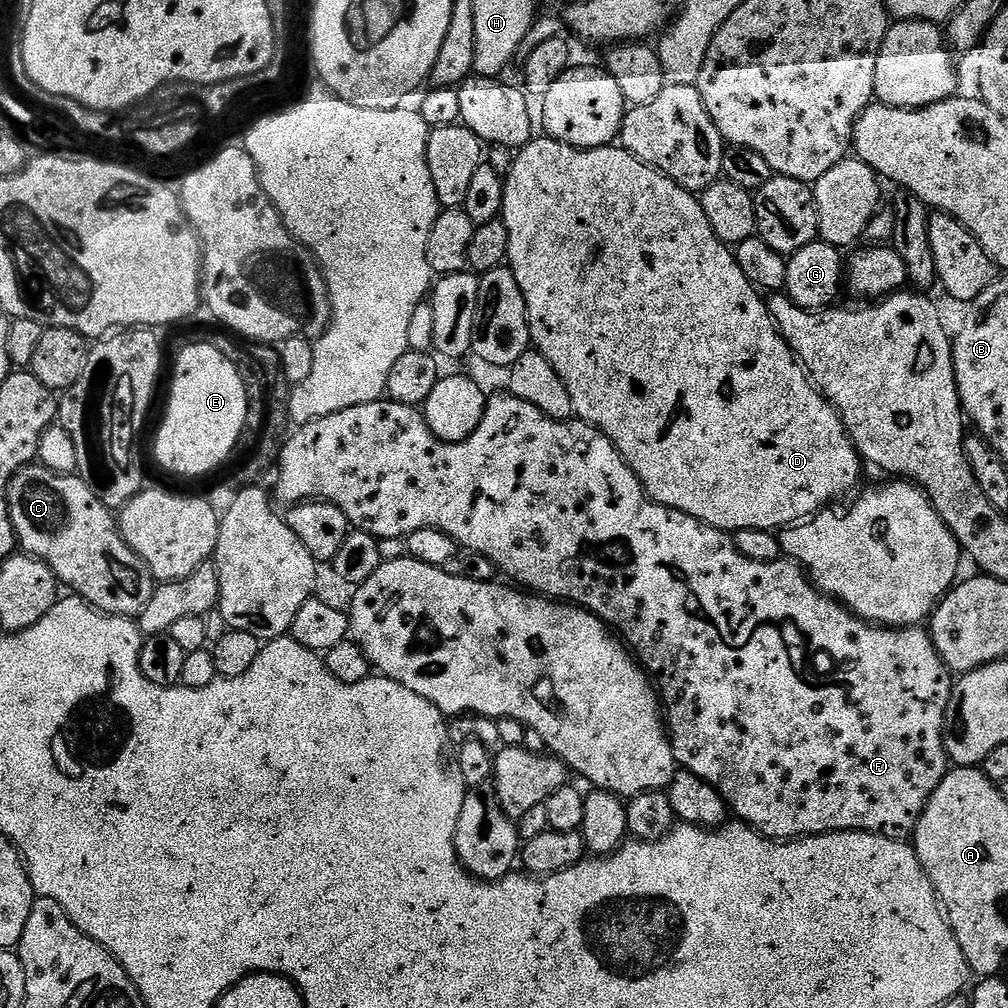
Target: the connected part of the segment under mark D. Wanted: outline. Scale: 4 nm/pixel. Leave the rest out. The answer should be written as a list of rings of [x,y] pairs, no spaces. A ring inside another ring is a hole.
[[[534,138],[529,144],[519,149],[515,153],[512,161],[512,169],[504,180],[504,207],[502,209],[502,219],[508,231],[508,259],[507,267],[511,268],[514,278],[524,295],[526,310],[528,311],[528,329],[532,335],[532,344],[535,351],[542,353],[546,362],[554,366],[558,378],[566,386],[566,394],[570,394],[573,413],[581,421],[587,422],[592,427],[610,438],[610,442],[618,450],[618,454],[628,463],[630,470],[640,479],[640,484],[644,492],[655,504],[661,504],[667,508],[678,510],[682,514],[690,514],[690,518],[698,518],[698,522],[709,524],[712,528],[719,528],[720,531],[735,534],[747,528],[766,528],[769,530],[783,530],[789,526],[795,526],[821,511],[825,506],[831,505],[835,496],[844,496],[860,480],[860,467],[862,461],[856,447],[852,445],[851,438],[840,421],[840,415],[832,407],[820,392],[820,389],[812,383],[809,375],[804,370],[803,364],[796,358],[792,347],[784,341],[780,335],[780,329],[772,321],[772,315],[768,313],[768,305],[765,297],[742,274],[742,266],[738,266],[733,249],[729,245],[723,244],[714,234],[710,226],[710,218],[702,210],[699,199],[693,193],[687,192],[682,186],[678,186],[668,176],[663,176],[656,168],[651,168],[649,164],[642,163],[638,158],[634,158],[624,148],[619,146],[609,146],[607,148],[571,148],[557,140],[547,138]]]

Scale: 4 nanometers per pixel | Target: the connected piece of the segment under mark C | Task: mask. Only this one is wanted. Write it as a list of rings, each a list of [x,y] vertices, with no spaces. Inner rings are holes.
[[[29,466],[20,469],[8,487],[8,513],[12,519],[12,529],[16,531],[19,547],[29,556],[46,562],[61,585],[91,604],[98,612],[108,616],[139,617],[140,611],[150,602],[154,577],[150,569],[134,554],[134,550],[124,540],[120,525],[113,509],[98,502],[98,494],[86,486],[79,474],[63,476],[51,472],[49,468]]]

